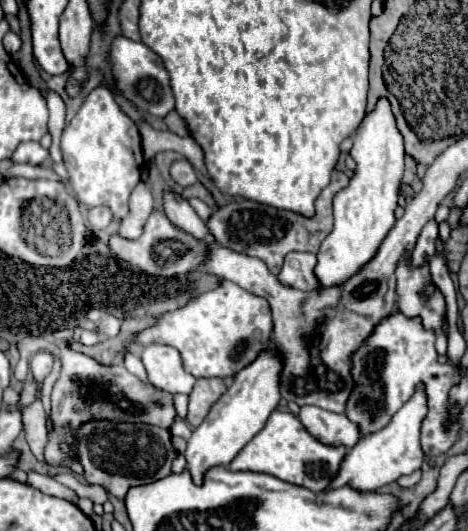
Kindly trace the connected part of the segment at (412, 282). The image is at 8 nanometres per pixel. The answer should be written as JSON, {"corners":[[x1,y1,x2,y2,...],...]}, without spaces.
{"corners":[[409,254,397,268,397,310,405,316,421,316,425,328,437,332,435,348,439,354,447,352,447,338,441,332,441,320,445,314,443,294,433,286,429,268,409,268]]}

